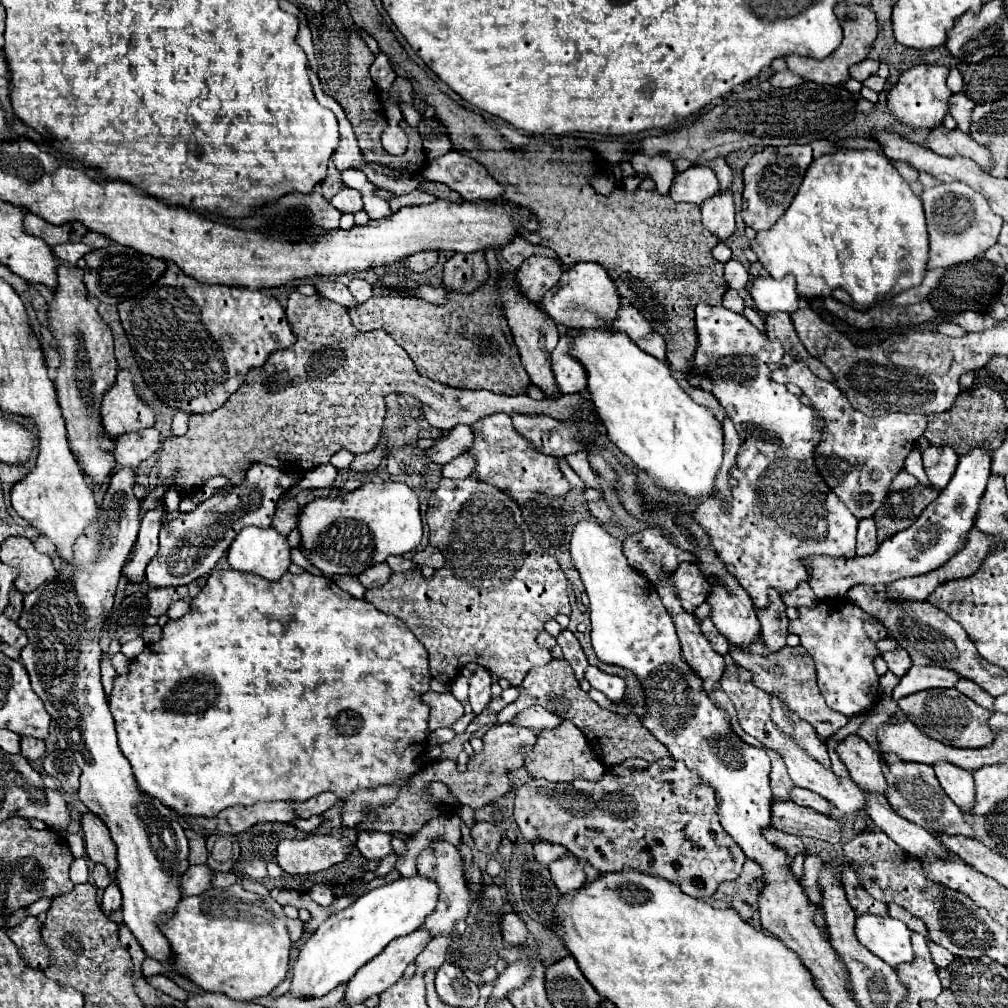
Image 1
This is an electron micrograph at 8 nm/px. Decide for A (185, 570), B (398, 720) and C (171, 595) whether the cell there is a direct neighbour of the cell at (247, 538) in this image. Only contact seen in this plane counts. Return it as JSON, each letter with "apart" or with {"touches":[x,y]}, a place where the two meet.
{"A":{"touches":[243,529]},"B":{"touches":[259,575]},"C":"apart"}

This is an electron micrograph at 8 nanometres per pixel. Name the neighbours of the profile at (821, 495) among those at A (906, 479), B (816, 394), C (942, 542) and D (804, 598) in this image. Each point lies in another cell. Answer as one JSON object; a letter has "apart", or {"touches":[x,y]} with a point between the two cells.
{"A":"apart","B":{"touches":[818,470]},"C":{"touches":[824,555]},"D":{"touches":[795,587]}}

